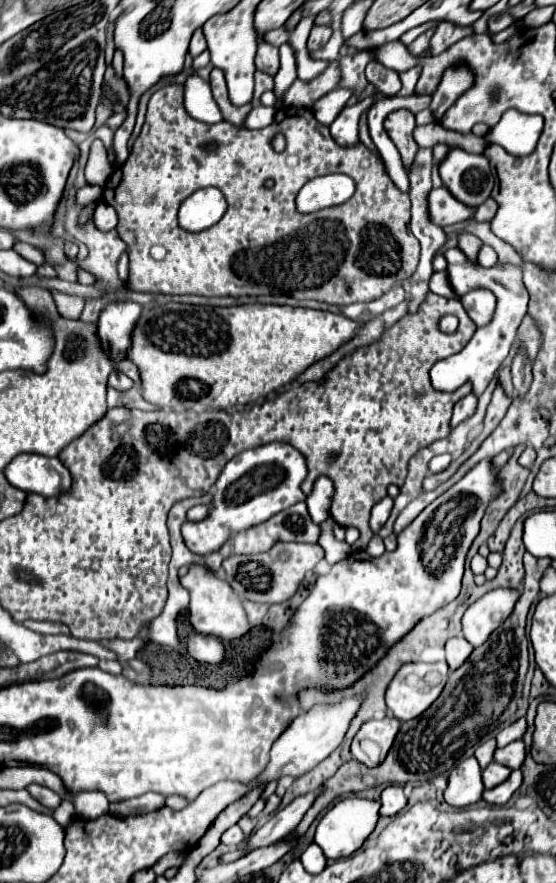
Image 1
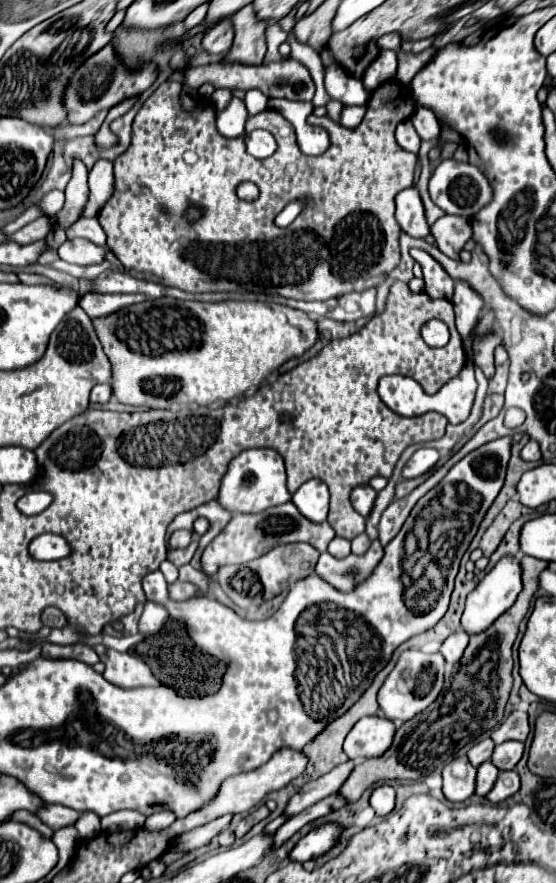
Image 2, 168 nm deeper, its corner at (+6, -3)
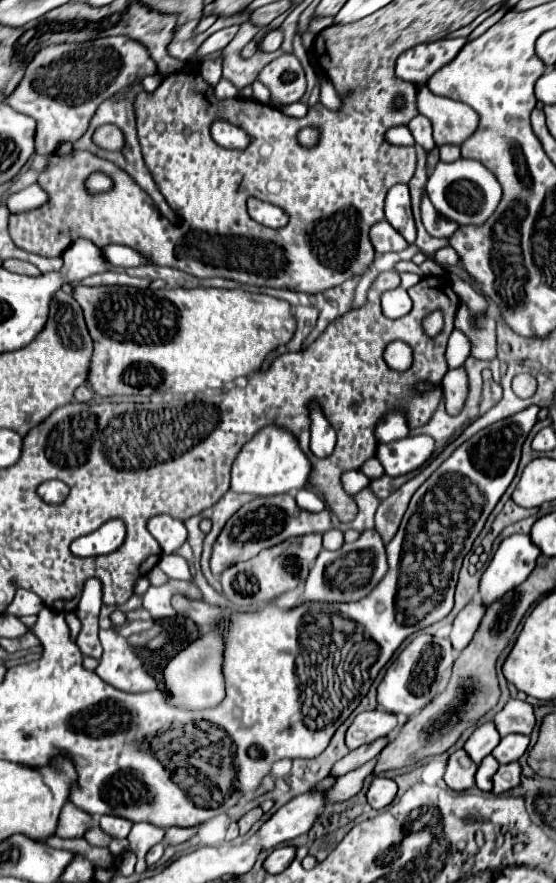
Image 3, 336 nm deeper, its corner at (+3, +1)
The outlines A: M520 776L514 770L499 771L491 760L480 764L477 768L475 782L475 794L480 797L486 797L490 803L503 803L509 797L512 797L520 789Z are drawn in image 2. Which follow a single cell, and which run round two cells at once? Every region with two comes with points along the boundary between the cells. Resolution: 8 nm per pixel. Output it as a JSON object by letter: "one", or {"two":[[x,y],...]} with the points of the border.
{"A":{"two":[[501,771],[493,784],[485,796]]}}

